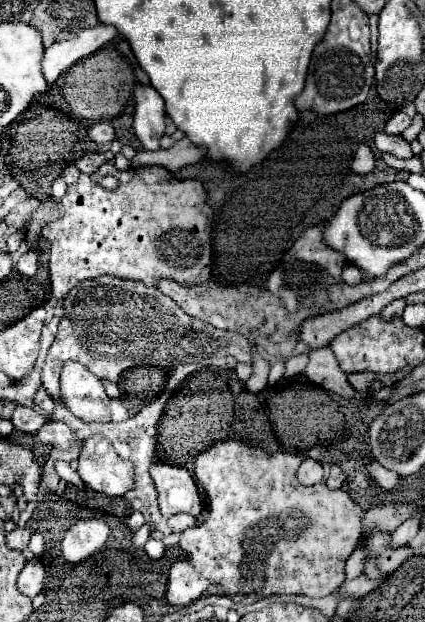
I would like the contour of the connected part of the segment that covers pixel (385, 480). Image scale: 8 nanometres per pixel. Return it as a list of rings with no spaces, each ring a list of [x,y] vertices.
[[[367,457],[369,459],[369,475],[375,479],[375,483],[379,483],[379,487],[381,489],[385,489],[385,491],[391,491],[391,489],[395,489],[397,485],[399,485],[399,475],[395,473],[395,471],[389,471],[389,469],[385,469],[383,465],[379,465],[373,457]]]

